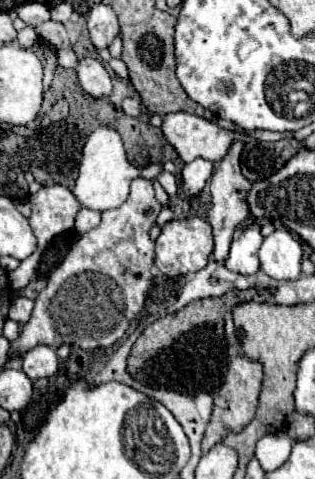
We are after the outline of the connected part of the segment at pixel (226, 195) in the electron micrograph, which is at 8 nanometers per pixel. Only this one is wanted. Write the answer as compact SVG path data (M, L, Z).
M234 140L230 144L228 154L222 158L222 162L216 168L216 172L212 176L212 182L210 182L212 208L208 212L208 222L210 222L212 232L214 232L214 252L212 252L212 258L216 262L224 262L226 260L228 248L230 248L230 242L232 242L232 234L234 234L236 226L240 222L244 222L246 216L248 216L246 198L248 198L248 192L250 192L250 184L248 184L248 180L244 180L244 176L240 172L240 152L242 152L242 146L244 146L242 140Z

